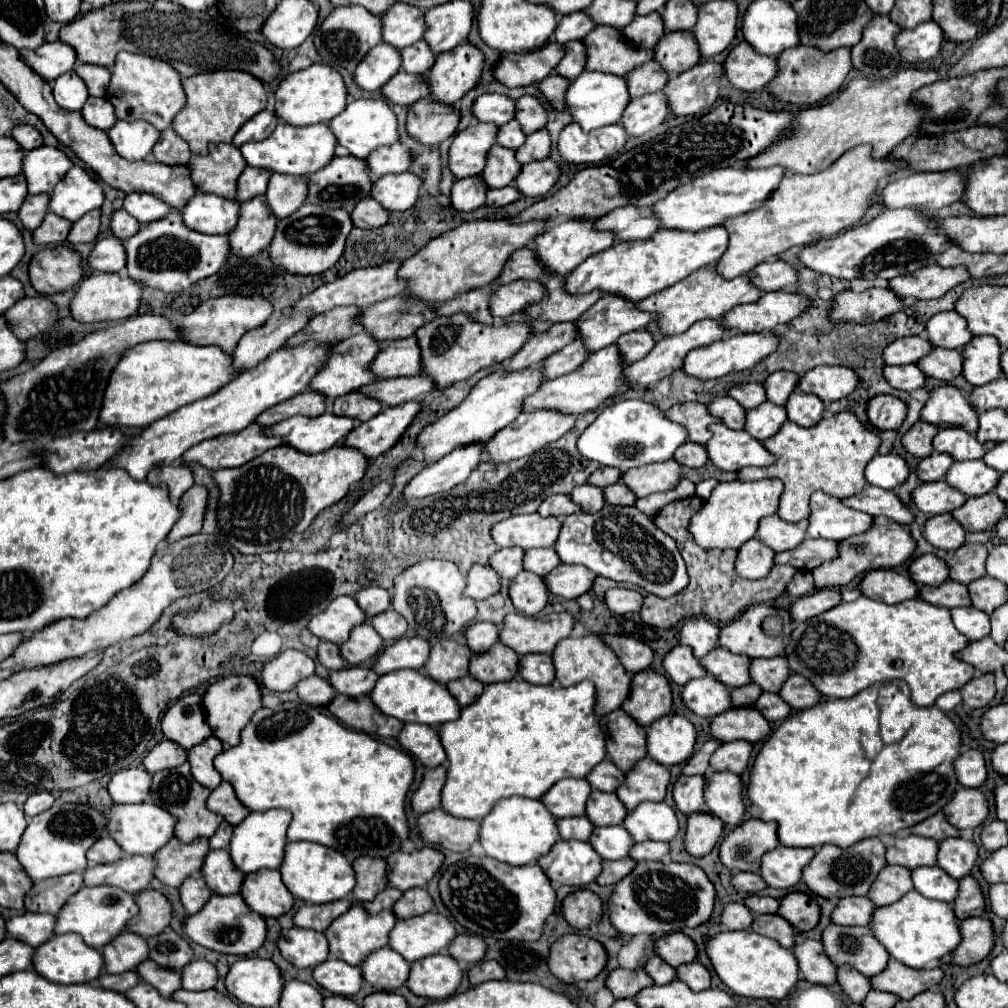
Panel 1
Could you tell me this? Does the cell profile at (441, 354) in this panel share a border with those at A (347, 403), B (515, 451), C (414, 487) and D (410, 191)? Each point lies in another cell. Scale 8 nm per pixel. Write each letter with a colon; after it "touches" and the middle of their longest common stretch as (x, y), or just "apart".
A: apart
B: apart
C: apart
D: apart

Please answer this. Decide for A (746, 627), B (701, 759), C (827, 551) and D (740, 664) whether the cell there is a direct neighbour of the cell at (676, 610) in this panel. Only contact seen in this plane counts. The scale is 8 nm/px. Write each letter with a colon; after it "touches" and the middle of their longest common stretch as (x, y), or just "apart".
A: touches (743, 611)
B: apart
C: touches (786, 564)
D: apart

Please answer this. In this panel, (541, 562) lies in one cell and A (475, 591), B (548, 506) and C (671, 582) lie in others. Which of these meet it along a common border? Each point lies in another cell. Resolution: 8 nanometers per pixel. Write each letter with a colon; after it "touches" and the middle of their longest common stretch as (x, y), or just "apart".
A: apart
B: apart
C: touches (557, 554)

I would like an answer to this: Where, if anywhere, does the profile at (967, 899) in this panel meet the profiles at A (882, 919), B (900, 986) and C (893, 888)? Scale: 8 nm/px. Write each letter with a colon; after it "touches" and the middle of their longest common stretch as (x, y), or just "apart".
A: touches (954, 913)
B: apart
C: apart

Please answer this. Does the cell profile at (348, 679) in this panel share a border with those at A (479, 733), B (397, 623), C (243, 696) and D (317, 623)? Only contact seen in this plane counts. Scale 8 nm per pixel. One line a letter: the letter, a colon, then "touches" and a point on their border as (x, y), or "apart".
A: apart
B: apart
C: apart
D: apart

